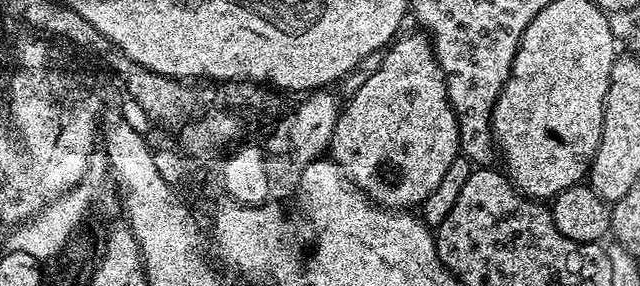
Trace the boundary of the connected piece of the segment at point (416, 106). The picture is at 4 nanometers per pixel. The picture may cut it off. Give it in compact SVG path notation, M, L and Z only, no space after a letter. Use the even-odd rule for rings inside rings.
M423 31L414 32L404 32L391 42L382 54L383 62L360 83L351 102L342 106L329 146L330 160L335 161L343 174L374 204L404 211L422 206L423 200L437 188L437 183L441 183L445 171L449 171L449 163L453 163L461 153L459 124L449 103L445 79L435 58L430 36Z

